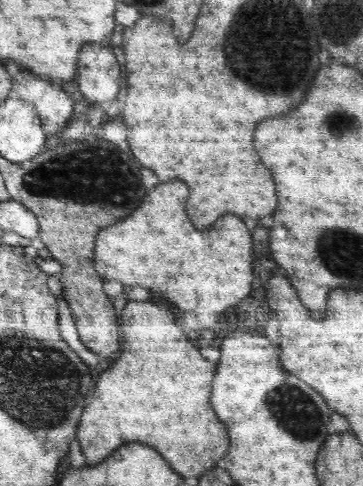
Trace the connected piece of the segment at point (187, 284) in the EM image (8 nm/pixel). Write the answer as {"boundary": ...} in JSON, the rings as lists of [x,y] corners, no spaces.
{"boundary":[[[168,182],[156,186],[147,192],[140,202],[140,208],[116,226],[106,227],[96,236],[94,269],[102,280],[117,280],[124,286],[140,286],[150,292],[166,292],[160,294],[180,312],[194,312],[198,330],[214,330],[234,306],[244,300],[253,289],[254,267],[252,267],[252,238],[244,226],[244,222],[236,216],[220,218],[210,232],[198,232],[188,222],[186,214],[188,186],[184,182]]]}

